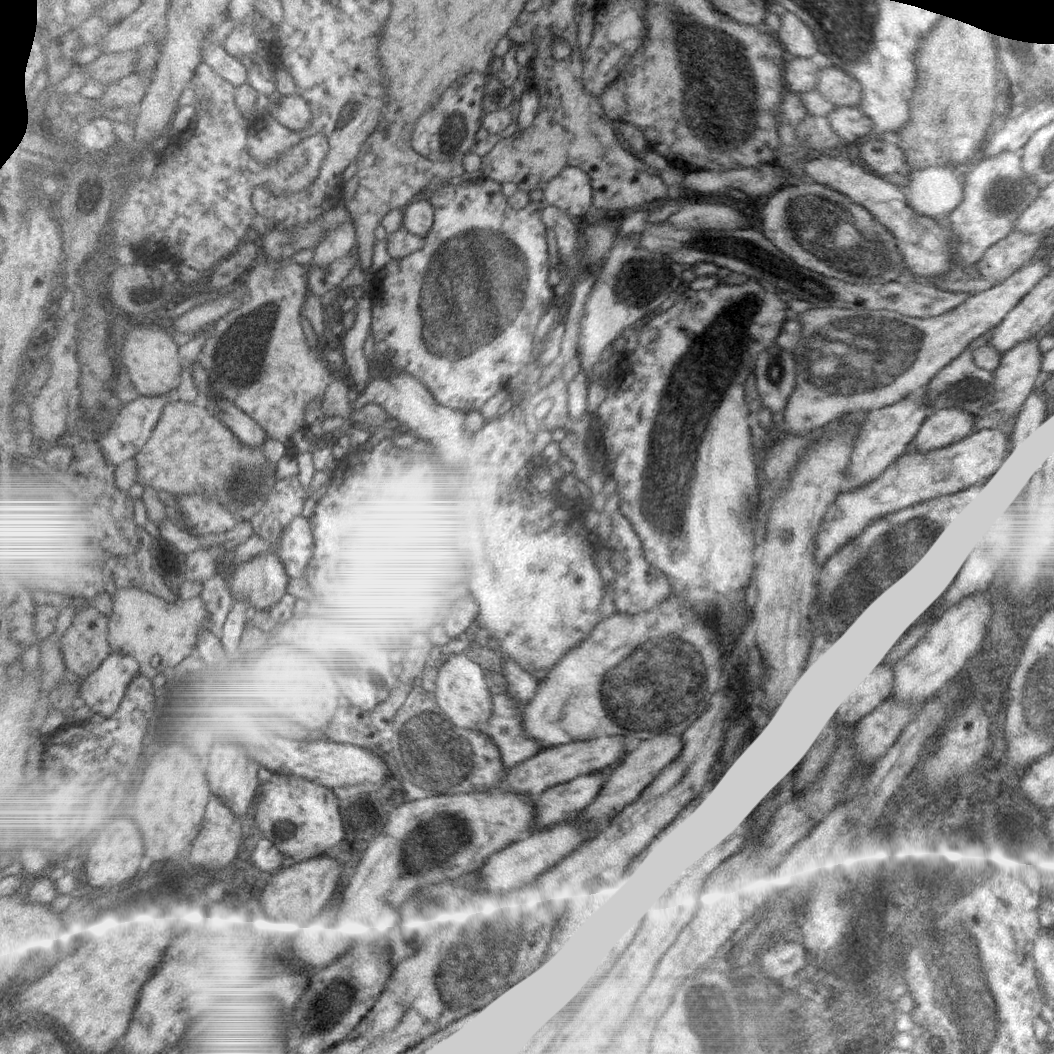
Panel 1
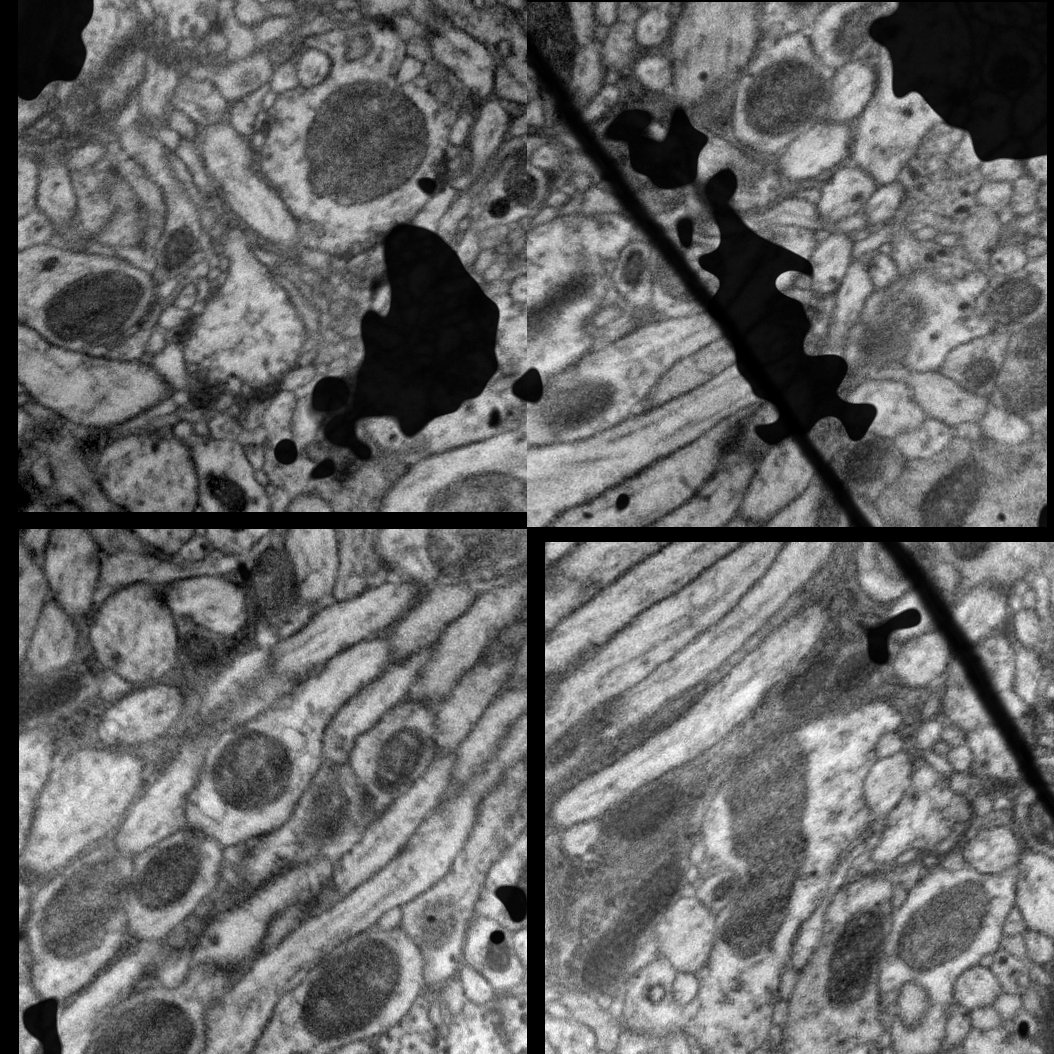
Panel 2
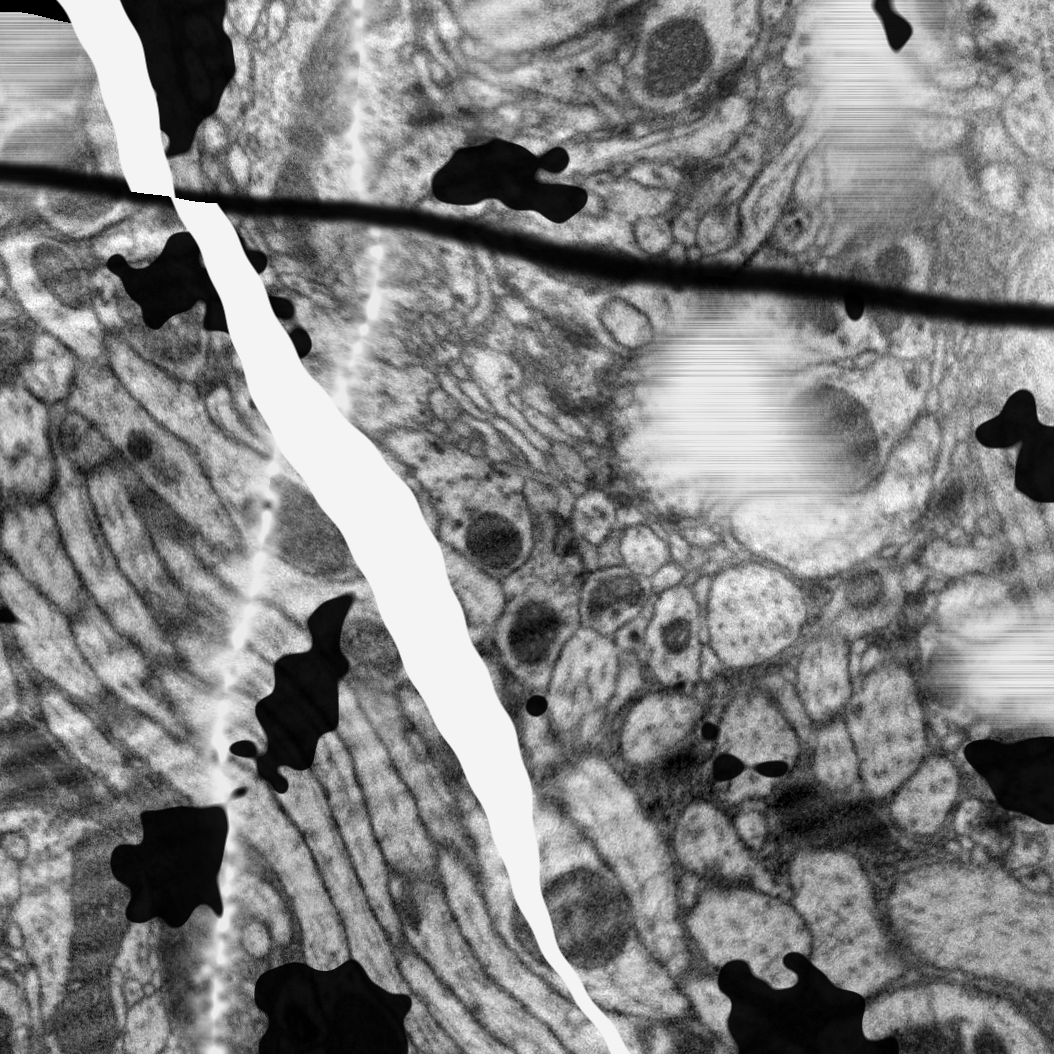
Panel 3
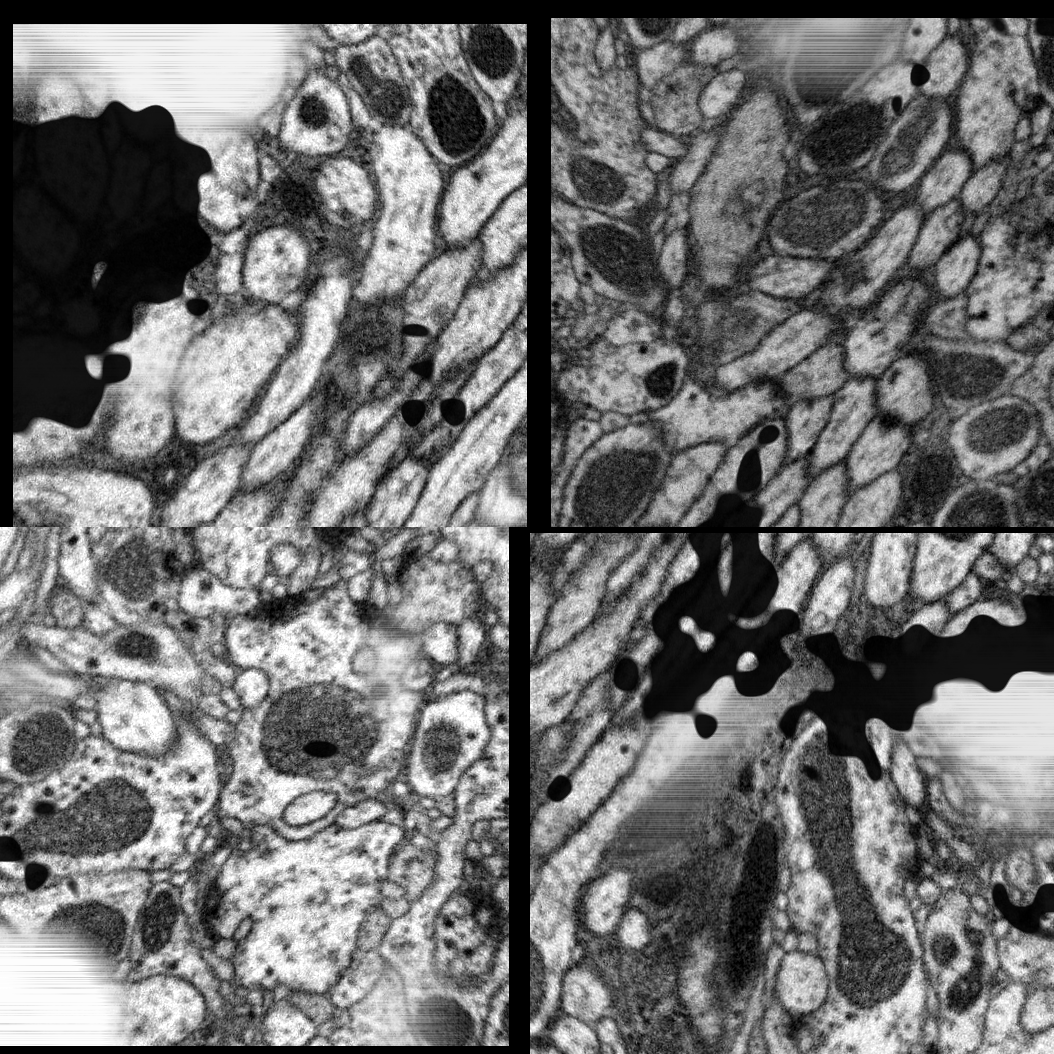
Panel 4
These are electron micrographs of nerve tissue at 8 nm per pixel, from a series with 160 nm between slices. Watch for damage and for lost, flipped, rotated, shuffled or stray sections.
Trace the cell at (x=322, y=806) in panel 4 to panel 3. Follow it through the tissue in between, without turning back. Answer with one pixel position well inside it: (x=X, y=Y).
(x=628, y=328)

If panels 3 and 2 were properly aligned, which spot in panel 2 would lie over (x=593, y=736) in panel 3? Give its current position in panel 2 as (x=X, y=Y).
(x=281, y=629)

